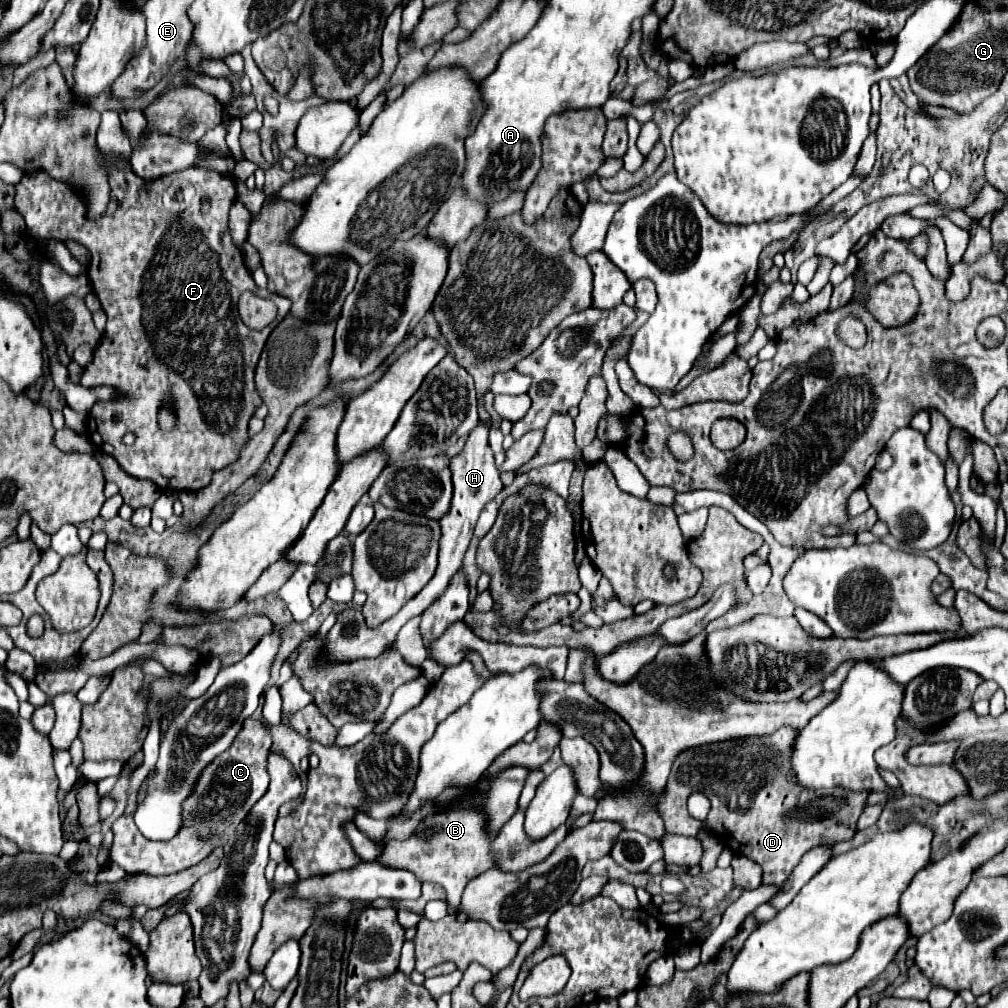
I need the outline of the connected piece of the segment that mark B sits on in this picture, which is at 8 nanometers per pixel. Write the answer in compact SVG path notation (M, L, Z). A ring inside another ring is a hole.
M470 806L450 808L424 818L410 840L386 842L380 862L388 864L390 868L404 868L416 874L420 882L440 884L446 890L446 900L450 902L450 906L458 906L464 886L472 878L494 866L494 860L490 856L490 842L494 840L494 836L488 836L484 828L486 818L478 810Z

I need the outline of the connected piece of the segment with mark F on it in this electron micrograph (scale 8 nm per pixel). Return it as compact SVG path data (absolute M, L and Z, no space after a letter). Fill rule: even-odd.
M104 156L104 166L106 166L106 174L108 174L108 178L110 178L110 206L106 208L106 214L100 218L100 220L90 220L86 214L88 214L88 210L86 210L86 198L82 198L82 194L78 194L78 190L74 190L74 186L66 186L66 182L58 182L58 180L54 180L54 178L50 178L48 174L44 174L44 170L40 170L38 174L24 174L22 176L22 180L16 184L16 198L14 198L14 204L16 204L16 210L22 214L22 218L26 220L26 228L28 228L28 234L32 234L36 240L40 240L40 238L52 238L52 240L78 240L80 244L84 244L88 250L90 250L90 256L92 256L92 260L90 260L90 266L88 266L88 278L92 280L92 286L94 286L94 292L96 292L96 296L100 298L100 302L102 302L102 308L104 308L104 312L106 312L106 316L108 316L108 322L106 322L106 332L104 332L104 336L102 336L102 340L100 340L100 344L98 344L98 348L94 350L94 358L92 358L92 362L90 364L86 364L84 366L84 372L82 372L82 378L80 378L80 384L82 386L86 386L86 388L92 388L92 386L112 386L112 388L120 388L120 390L124 390L128 396L130 396L130 400L122 400L122 402L96 402L94 406L92 406L92 410L90 410L90 418L88 418L88 436L90 436L90 440L98 446L98 450L102 450L104 454L110 454L110 456L114 456L116 458L116 462L130 474L130 476L134 476L134 478L140 478L140 480L152 480L160 490L202 490L204 486L208 486L210 484L210 478L212 478L212 474L216 472L216 470L222 470L222 468L226 468L226 466L230 466L230 462L236 462L238 460L238 452L242 452L242 446L246 446L246 442L248 442L248 422L250 422L250 418L254 416L254 412L258 410L258 406L262 404L262 398L258 396L258 392L256 392L256 388L254 388L254 368L256 368L256 364L258 364L258 358L260 358L260 354L262 354L262 348L264 348L264 342L266 342L266 338L268 338L268 334L274 330L274 326L278 324L278 322L274 322L274 324L270 324L270 326L266 326L264 330L250 330L250 328L246 328L246 326L242 326L240 322L236 322L236 318L240 318L238 316L238 308L236 308L236 302L238 302L238 298L240 298L240 294L244 292L244 290L250 290L250 292L254 292L254 294L258 294L258 296L262 296L262 298L270 298L270 300L274 300L276 302L276 306L278 306L278 320L282 320L288 312L290 312L290 300L288 298L282 298L280 294L274 294L274 292L270 292L270 290L260 290L256 284L254 284L254 280L252 280L252 276L250 276L250 270L246 268L246 264L244 264L244 256L242 256L242 252L240 252L240 248L236 248L234 246L234 242L232 242L232 238L230 238L230 234L228 234L228 230L226 230L226 226L228 226L228 210L230 210L230 206L234 204L234 200L236 200L236 180L234 180L234 176L230 176L230 174L218 174L216 170L198 170L198 168L188 168L188 170L184 170L184 172L176 172L176 174L170 174L170 176L162 176L162 178L156 178L156 180L144 180L144 178L138 178L134 172L132 172L132 168L130 166L126 166L124 170L114 170L112 168L112 162L108 162L106 160L106 156ZM202 198L208 198L210 200L210 210L208 212L202 212L200 210L200 200ZM222 324L226 324L226 344L210 344L210 340L216 340L216 328L218 328L218 332L220 332L220 328L224 328ZM190 346L196 346L196 352L190 352L188 348ZM162 394L174 394L174 402L178 402L178 426L174 426L174 430L172 432L164 432L160 426L158 426L158 406L162 406ZM126 432L132 432L134 436L136 436L136 442L132 444L132 446L124 446L122 444L122 436L126 434Z

